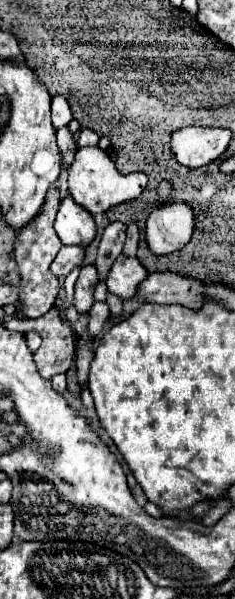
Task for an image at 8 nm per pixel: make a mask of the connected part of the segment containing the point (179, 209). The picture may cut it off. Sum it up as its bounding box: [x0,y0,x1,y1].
[146,200,194,256]

